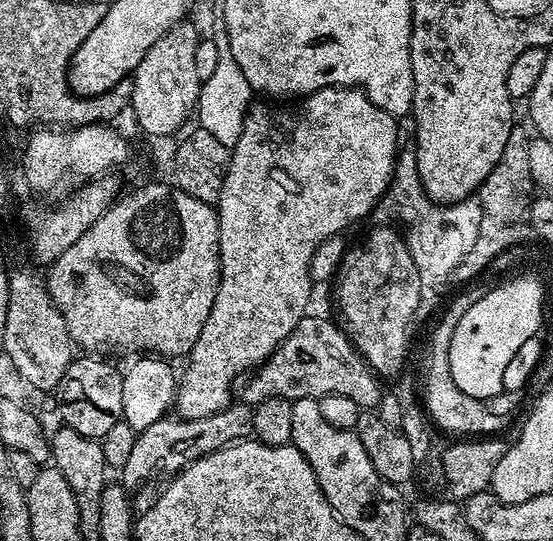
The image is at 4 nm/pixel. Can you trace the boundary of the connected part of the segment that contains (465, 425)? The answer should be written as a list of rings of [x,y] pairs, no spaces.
[[[466,289],[463,293],[458,293],[450,301],[450,306],[442,313],[442,318],[438,321],[438,326],[434,329],[434,334],[430,337],[430,358],[426,361],[426,401],[424,397],[424,412],[431,422],[443,434],[453,435],[458,439],[477,439],[487,435],[501,434],[501,429],[508,425],[507,418],[500,415],[492,415],[488,411],[484,401],[472,399],[472,395],[464,395],[460,387],[452,379],[452,371],[448,367],[448,351],[452,343],[452,335],[456,331],[456,323],[476,303],[481,299],[483,290]]]

